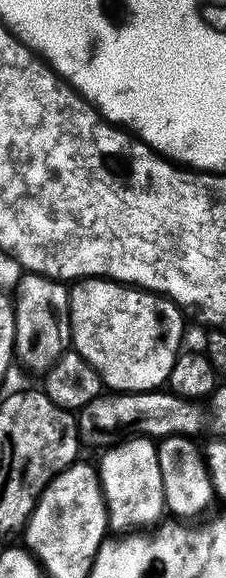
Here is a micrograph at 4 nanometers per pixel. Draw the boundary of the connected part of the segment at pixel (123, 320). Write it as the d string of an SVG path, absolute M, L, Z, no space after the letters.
M103 277L77 281L71 286L70 292L72 343L75 352L80 353L82 359L90 363L90 367L94 367L105 386L112 389L113 394L154 393L163 390L185 348L185 310L167 297L157 296L131 285L122 285L118 281L106 281Z

